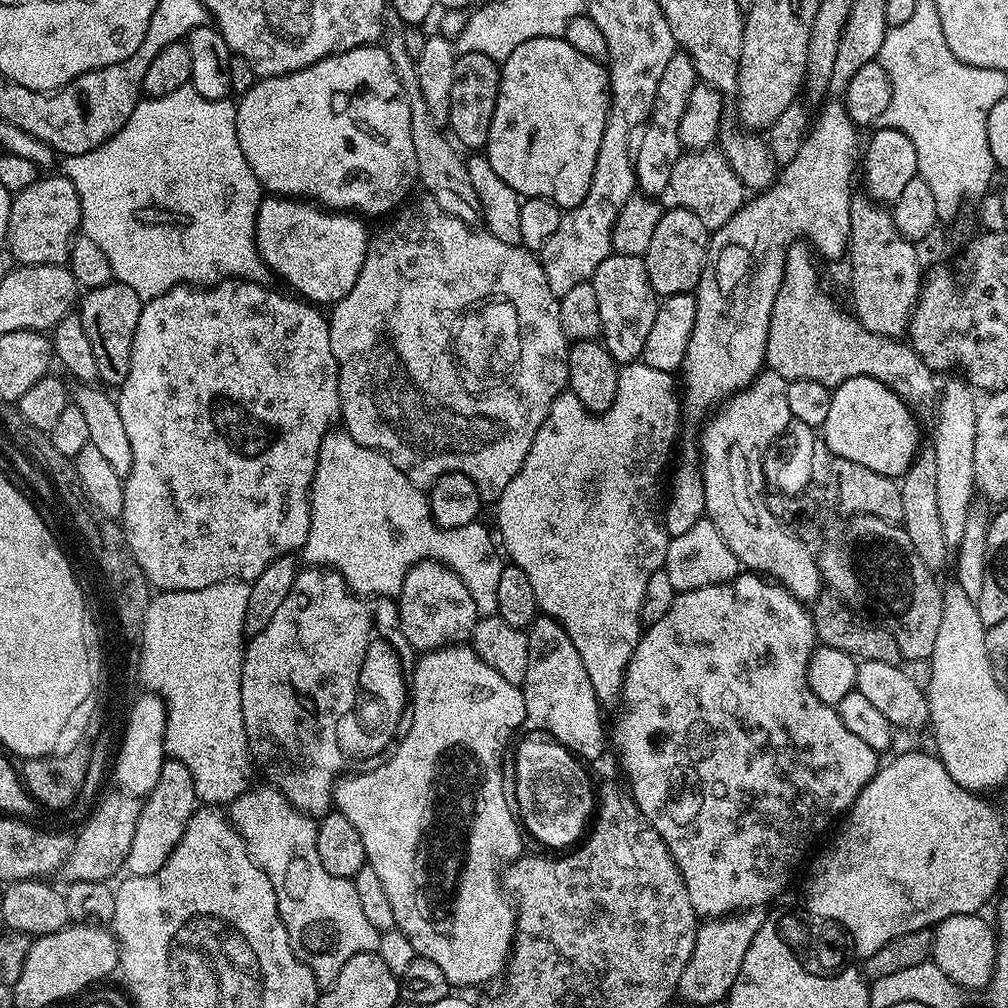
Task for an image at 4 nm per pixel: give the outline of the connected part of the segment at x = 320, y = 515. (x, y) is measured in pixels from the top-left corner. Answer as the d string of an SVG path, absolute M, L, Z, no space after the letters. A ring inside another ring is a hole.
M329 431L318 450L314 478L308 493L308 509L312 521L302 549L307 563L305 565L337 572L348 589L361 598L396 598L400 595L408 571L415 564L421 564L424 560L436 561L464 579L464 585L470 590L476 611L481 617L497 615L498 582L502 578L505 561L498 551L493 533L491 536L480 522L457 528L440 527L432 518L425 489L410 482L410 478L406 478L406 474L402 474L402 470L398 470L398 466L394 466L388 456L362 446L347 431L339 431Z

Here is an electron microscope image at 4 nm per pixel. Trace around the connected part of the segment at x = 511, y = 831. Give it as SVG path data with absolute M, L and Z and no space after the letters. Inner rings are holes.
M471 646L438 648L434 652L423 653L419 659L420 661L416 664L416 673L413 676L411 673L410 676L410 719L403 733L404 741L402 741L403 736L399 741L400 749L398 749L398 744L395 751L383 763L371 770L361 770L337 780L334 789L334 804L339 811L346 814L346 818L350 818L350 822L354 822L358 834L362 834L362 846L366 846L368 855L367 864L378 873L378 879L382 881L382 887L386 889L386 895L390 897L396 928L410 938L410 946L414 946L418 956L430 958L430 962L435 962L442 969L442 974L446 974L449 985L456 987L457 984L460 988L468 988L471 984L484 984L487 980L494 979L499 972L501 975L509 963L510 953L514 948L516 913L509 897L507 900L503 890L500 889L500 872L496 867L500 864L500 856L513 855L512 857L515 857L521 851L519 848L522 832L519 827L518 829L512 828L514 812L512 808L508 809L508 802L510 806L509 793L504 793L504 751L508 748L508 739L511 738L512 731L524 724L524 693L517 685L506 682L506 678L502 678L498 670L490 670L490 666L486 666L486 662L478 658L478 654ZM448 752L464 752L464 760L456 764L456 776L452 776L452 764L447 760ZM448 804L460 804L456 808L456 824L448 824L452 820L452 808Z

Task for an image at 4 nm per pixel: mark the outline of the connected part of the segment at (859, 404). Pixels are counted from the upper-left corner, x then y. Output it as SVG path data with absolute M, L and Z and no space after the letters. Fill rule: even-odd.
M869 376L850 378L832 392L822 439L833 457L858 462L858 466L866 466L883 476L903 477L921 451L920 428L908 408L911 408L909 401L882 381Z

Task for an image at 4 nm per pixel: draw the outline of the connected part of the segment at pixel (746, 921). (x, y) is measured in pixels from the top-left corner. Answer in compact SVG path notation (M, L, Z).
M745 910L723 918L708 918L697 927L696 945L692 961L686 966L678 985L679 999L689 1000L692 1004L716 1004L727 1001L728 991L738 978L742 958L754 942L754 934L766 923L765 917L756 910Z

